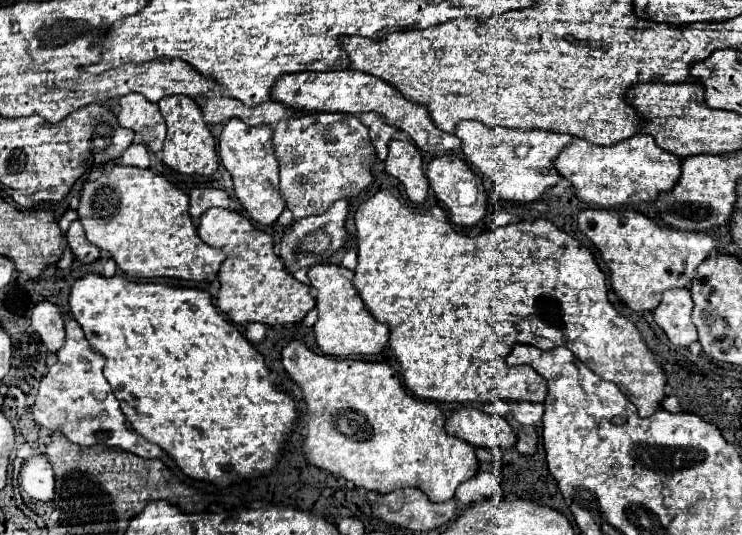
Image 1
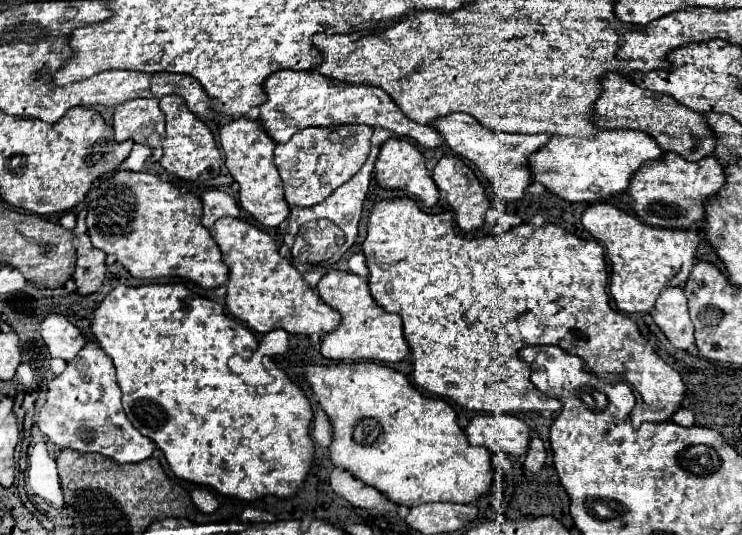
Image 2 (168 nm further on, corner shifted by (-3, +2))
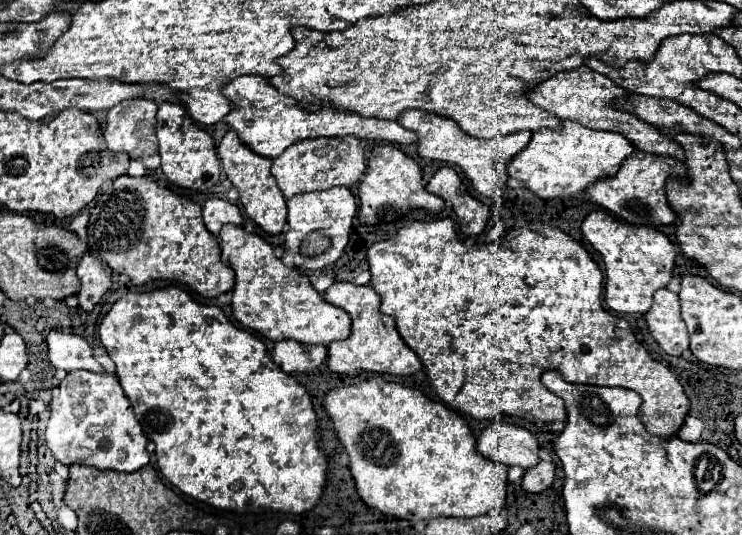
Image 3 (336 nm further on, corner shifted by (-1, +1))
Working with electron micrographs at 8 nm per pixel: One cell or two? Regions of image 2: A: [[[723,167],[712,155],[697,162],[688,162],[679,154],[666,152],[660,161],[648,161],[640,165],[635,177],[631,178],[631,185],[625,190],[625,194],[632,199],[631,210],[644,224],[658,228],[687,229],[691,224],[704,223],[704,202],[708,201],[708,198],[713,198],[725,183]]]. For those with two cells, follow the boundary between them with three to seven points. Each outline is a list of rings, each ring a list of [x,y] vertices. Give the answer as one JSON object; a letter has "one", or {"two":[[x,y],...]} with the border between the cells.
{"A":"one"}

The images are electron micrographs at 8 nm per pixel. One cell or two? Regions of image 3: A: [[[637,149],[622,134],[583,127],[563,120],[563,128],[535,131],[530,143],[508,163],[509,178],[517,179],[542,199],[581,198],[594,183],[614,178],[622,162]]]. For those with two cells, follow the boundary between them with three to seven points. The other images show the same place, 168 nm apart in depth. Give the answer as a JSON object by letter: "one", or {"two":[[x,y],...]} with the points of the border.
{"A":"one"}

